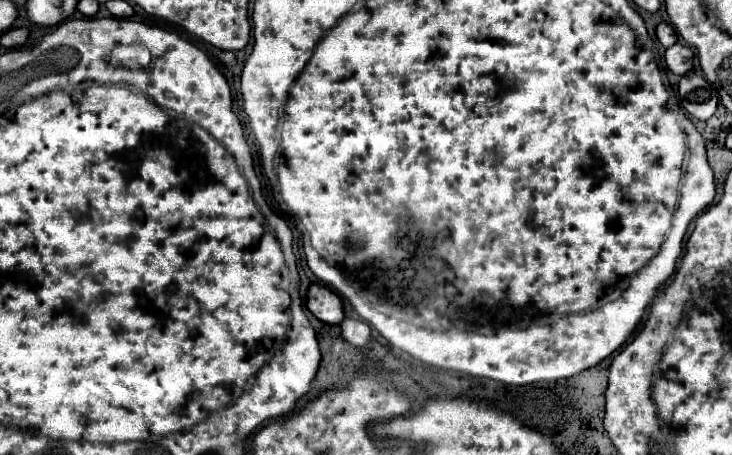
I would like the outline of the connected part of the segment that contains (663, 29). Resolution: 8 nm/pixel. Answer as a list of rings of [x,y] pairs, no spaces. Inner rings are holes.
[[[660,22],[660,24],[658,24],[658,28],[656,28],[656,38],[660,40],[660,44],[662,44],[664,48],[676,44],[676,32],[674,32],[674,28],[672,28],[670,24],[666,24],[666,22]]]

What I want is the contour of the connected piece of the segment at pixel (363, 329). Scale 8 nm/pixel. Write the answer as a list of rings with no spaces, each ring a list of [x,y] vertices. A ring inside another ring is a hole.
[[[344,318],[340,322],[340,330],[344,340],[348,340],[354,346],[364,346],[370,340],[370,330],[368,324],[362,320],[354,320],[354,318]]]

